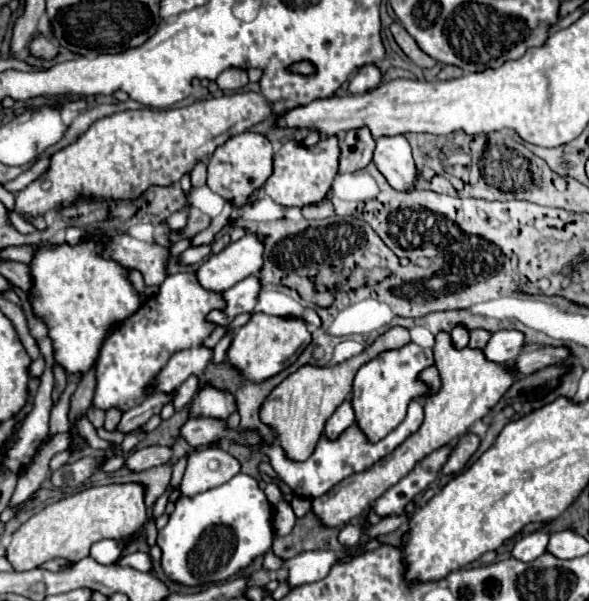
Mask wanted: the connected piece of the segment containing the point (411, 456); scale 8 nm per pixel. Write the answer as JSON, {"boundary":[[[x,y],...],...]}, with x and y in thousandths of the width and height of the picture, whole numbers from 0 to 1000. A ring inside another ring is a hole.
{"boundary":[[[747,552],[740,559],[737,599],[740,599],[740,612],[744,612],[750,642],[740,656],[733,656],[720,666],[716,709],[693,732],[686,732],[666,755],[642,765],[632,779],[625,779],[611,789],[591,792],[587,799],[570,805],[553,822],[530,832],[530,852],[547,865],[550,875],[557,875],[557,879],[581,875],[581,872],[591,872],[598,862],[611,859],[628,839],[635,839],[635,832],[642,832],[642,825],[649,825],[649,819],[655,819],[662,809],[676,805],[676,799],[683,799],[683,792],[689,792],[696,785],[696,779],[703,779],[703,772],[710,772],[710,765],[716,765],[716,759],[727,759],[730,752],[744,749],[757,739],[767,739],[778,725],[795,719],[805,702],[818,699],[832,686],[832,679],[856,659],[856,652],[866,646],[866,639],[876,632],[876,626],[862,616],[862,609],[829,602],[822,596],[818,582],[801,582],[801,579],[774,582],[767,576],[764,556],[757,556],[757,552]]]}

